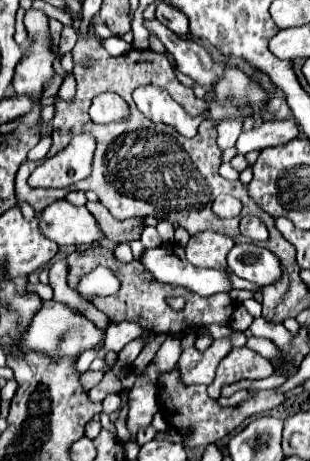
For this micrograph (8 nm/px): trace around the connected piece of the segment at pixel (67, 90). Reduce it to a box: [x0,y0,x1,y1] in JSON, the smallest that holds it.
[59,73,75,99]

